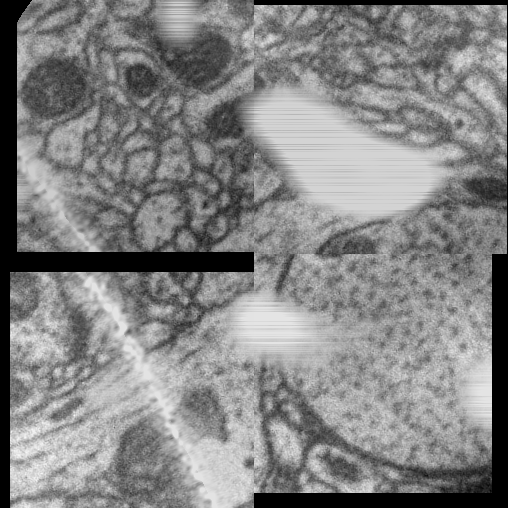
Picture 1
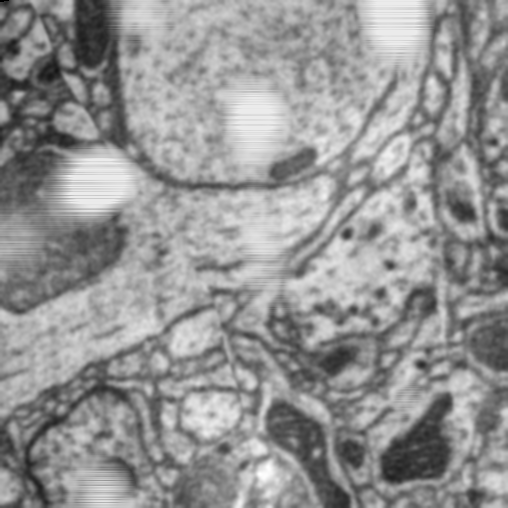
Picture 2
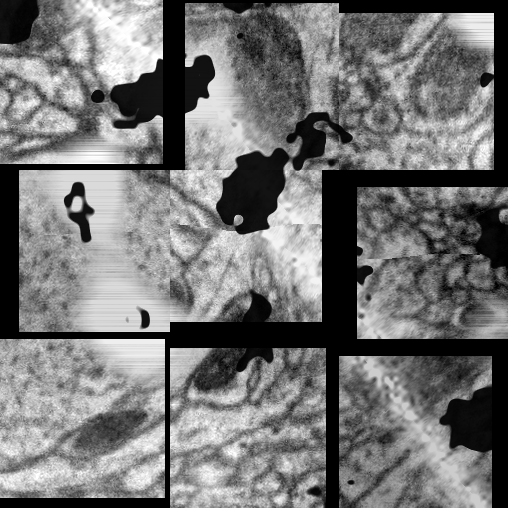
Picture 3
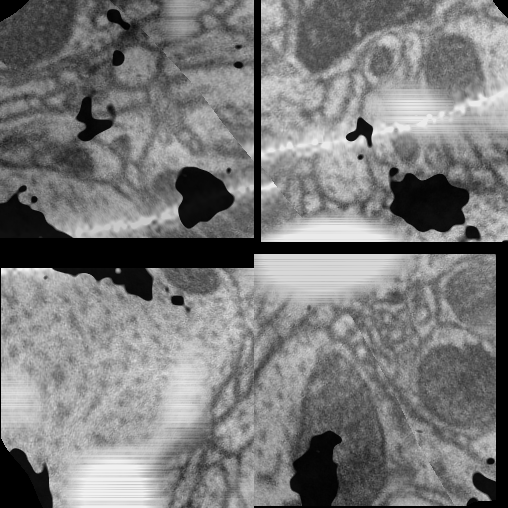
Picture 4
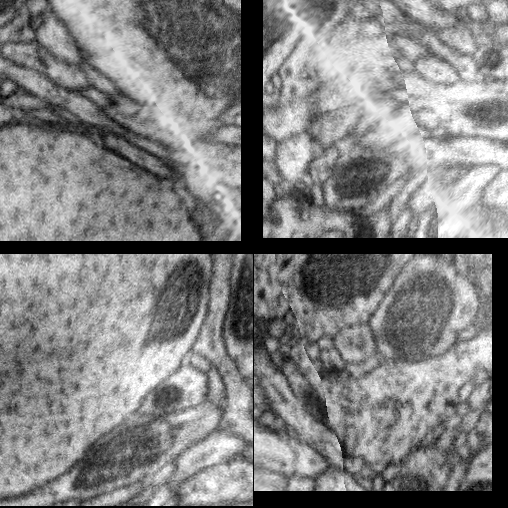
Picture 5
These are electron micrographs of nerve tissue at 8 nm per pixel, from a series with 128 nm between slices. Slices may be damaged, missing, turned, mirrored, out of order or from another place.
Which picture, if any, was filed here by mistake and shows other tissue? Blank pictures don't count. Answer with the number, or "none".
none

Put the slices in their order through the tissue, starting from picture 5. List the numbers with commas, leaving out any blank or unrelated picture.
5, 4, 3, 1, 2

